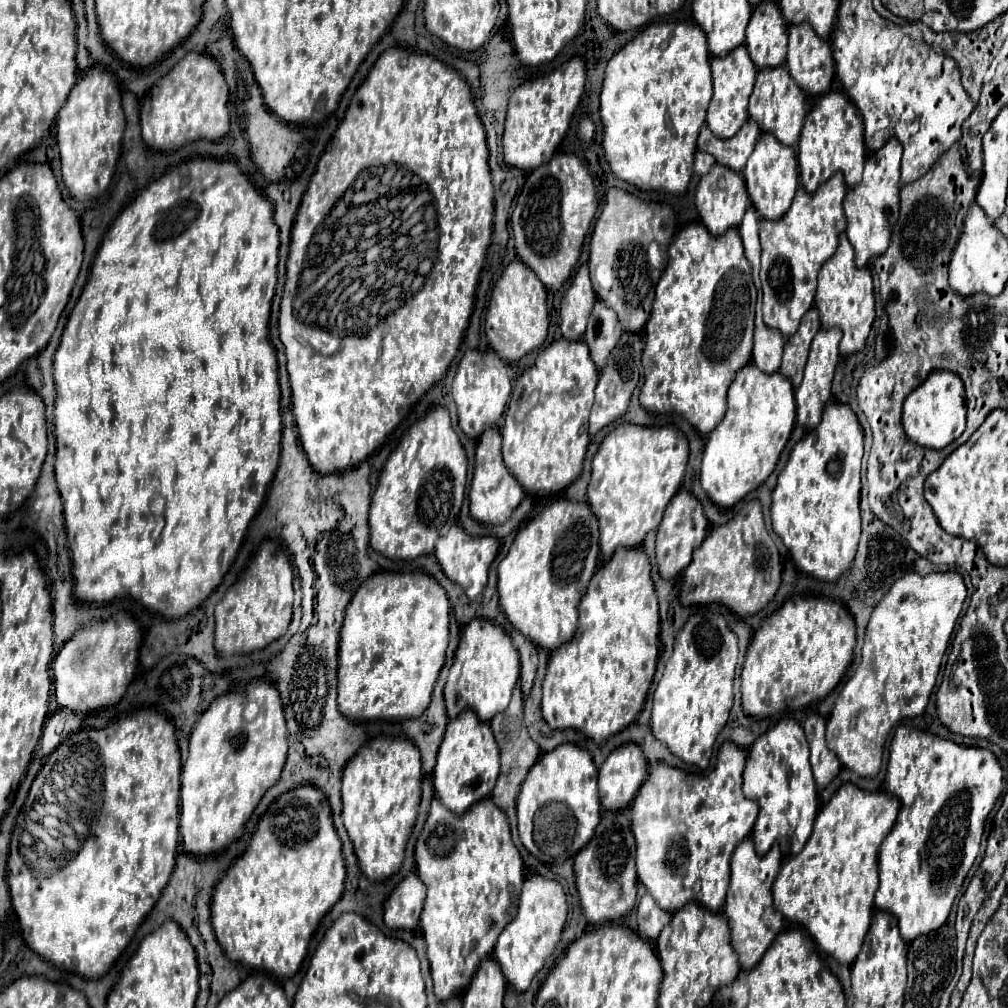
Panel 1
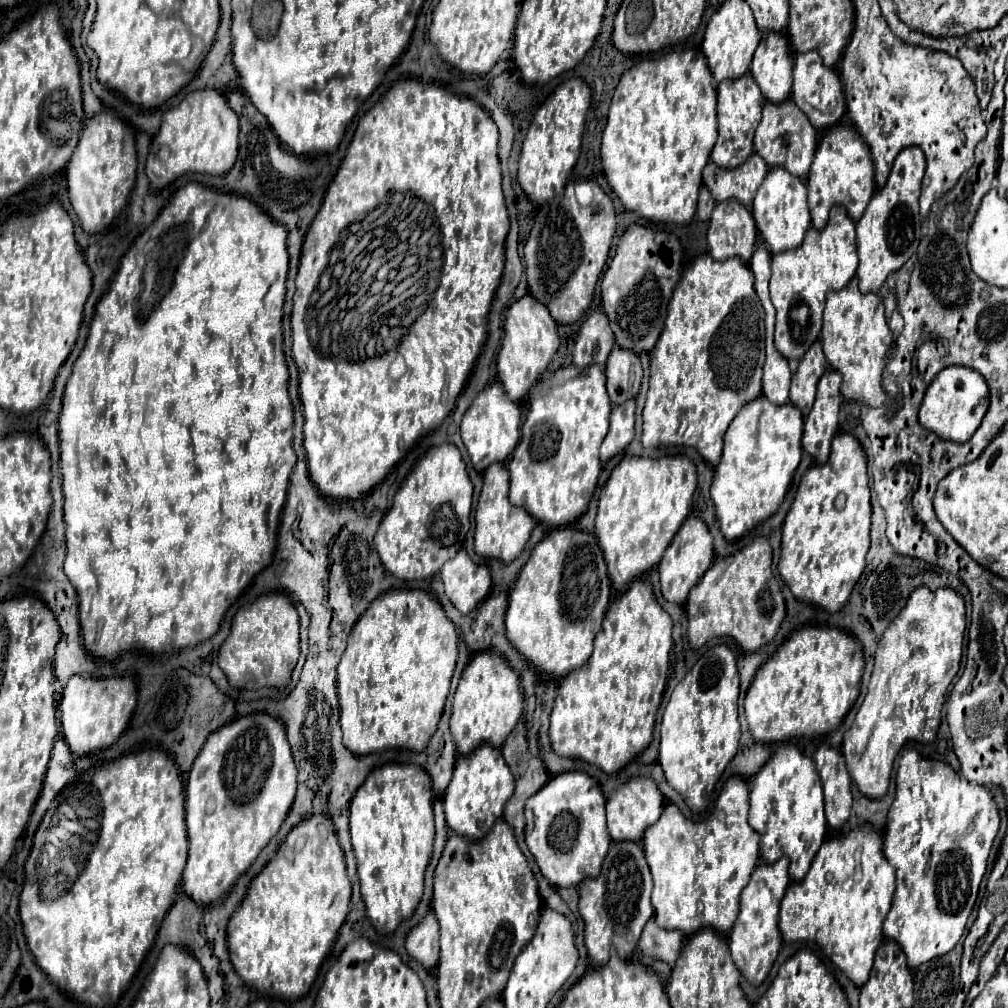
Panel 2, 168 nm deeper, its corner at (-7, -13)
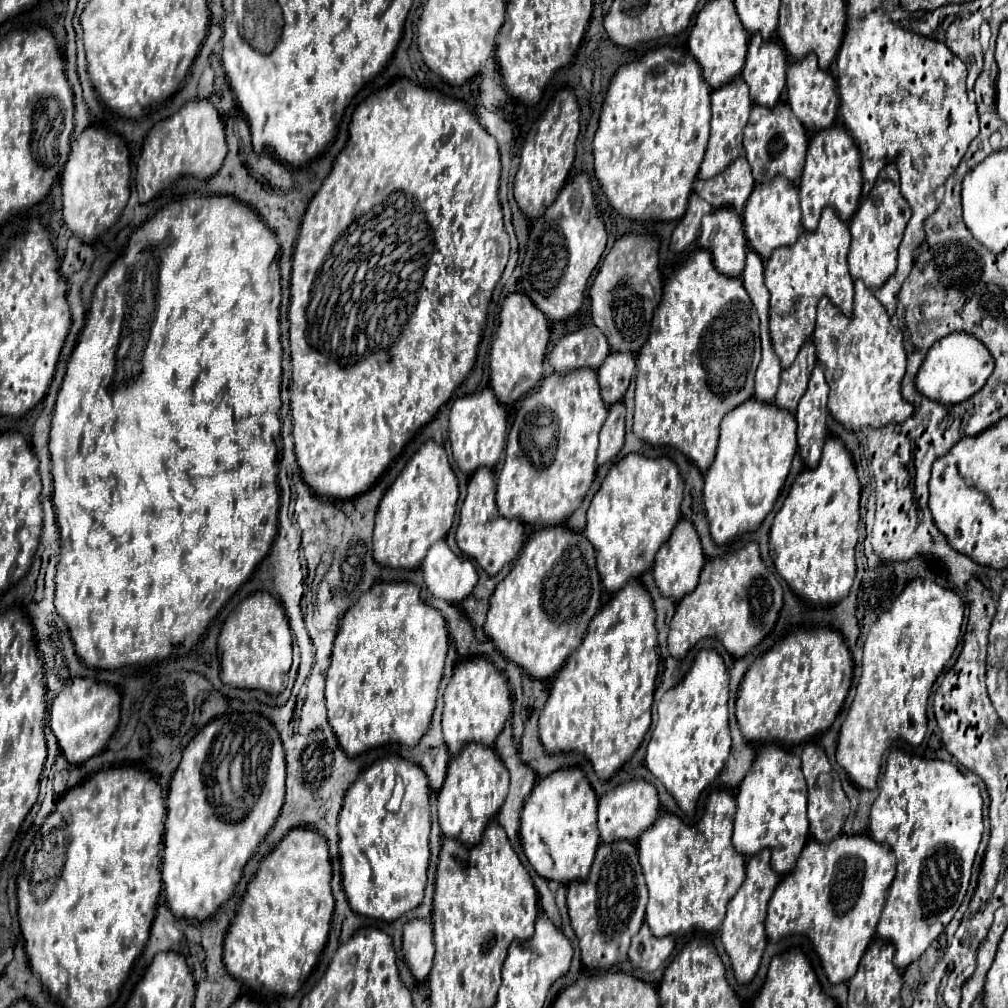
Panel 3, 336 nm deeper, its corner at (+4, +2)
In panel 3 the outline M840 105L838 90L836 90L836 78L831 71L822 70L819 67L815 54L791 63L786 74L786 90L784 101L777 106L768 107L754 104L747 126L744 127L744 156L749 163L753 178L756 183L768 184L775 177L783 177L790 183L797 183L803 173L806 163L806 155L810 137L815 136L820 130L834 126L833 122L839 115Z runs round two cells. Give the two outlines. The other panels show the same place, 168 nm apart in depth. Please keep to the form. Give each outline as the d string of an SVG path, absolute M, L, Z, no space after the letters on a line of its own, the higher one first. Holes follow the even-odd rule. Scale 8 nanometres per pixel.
M808 54L808 57L788 66L784 100L791 107L792 113L802 121L809 137L815 136L820 130L834 126L833 122L839 115L840 100L836 90L836 78L831 71L822 70L819 67L815 54Z
M785 100L777 106L754 104L747 126L744 127L744 156L749 163L756 183L768 184L775 177L783 177L790 183L797 183L803 173L810 142L802 121L792 113Z

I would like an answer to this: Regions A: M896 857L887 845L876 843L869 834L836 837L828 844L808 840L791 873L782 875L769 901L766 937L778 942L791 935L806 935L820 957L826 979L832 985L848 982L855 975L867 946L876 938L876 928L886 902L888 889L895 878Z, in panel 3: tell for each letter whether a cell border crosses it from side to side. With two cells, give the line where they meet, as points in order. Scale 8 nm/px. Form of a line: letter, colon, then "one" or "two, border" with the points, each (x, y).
A: one

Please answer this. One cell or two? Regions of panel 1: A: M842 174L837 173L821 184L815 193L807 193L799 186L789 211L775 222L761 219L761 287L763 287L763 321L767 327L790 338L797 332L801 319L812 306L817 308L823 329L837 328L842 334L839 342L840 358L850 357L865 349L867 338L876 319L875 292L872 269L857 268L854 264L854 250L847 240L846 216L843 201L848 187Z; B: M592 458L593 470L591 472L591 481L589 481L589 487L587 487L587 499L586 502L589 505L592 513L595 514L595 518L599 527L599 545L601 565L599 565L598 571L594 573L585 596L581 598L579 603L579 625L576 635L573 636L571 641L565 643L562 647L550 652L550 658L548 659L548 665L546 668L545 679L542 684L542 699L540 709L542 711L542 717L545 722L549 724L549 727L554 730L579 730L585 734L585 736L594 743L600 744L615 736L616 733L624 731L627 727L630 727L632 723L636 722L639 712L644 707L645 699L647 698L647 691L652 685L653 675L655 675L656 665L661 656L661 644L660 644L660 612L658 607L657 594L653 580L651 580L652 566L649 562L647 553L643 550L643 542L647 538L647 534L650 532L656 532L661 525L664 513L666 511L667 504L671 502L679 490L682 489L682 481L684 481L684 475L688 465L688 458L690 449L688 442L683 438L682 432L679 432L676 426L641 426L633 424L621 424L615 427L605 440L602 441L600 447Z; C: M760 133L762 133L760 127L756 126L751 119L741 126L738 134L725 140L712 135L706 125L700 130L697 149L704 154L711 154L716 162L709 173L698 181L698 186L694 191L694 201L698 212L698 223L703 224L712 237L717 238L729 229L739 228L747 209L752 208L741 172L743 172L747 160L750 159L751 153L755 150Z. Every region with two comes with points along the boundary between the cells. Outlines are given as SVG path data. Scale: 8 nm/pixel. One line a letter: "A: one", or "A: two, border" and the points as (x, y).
A: two, border (844, 233), (839, 236), (834, 253), (817, 272), (817, 283), (813, 298), (814, 305)
B: two, border (641, 546), (619, 547), (610, 556), (609, 560), (603, 562)
C: two, border (715, 162), (726, 166), (733, 172), (740, 173)

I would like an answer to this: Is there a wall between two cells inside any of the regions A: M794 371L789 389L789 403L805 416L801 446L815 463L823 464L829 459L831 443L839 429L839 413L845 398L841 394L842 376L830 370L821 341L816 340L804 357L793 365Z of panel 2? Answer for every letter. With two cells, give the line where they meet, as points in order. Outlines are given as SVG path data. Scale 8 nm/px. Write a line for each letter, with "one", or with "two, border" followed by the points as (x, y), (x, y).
A: two, border (829, 370), (827, 369), (818, 378), (814, 401), (806, 416)

